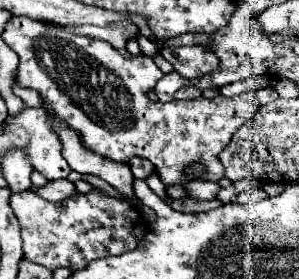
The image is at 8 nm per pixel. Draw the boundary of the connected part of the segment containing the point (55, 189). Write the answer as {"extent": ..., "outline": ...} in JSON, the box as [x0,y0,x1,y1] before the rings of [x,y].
{"extent":[33,180,77,202],"outline":[[[69,180],[49,182],[49,184],[45,184],[45,186],[41,186],[41,188],[33,188],[33,190],[35,190],[35,194],[39,194],[39,196],[43,196],[45,200],[51,200],[51,202],[61,202],[61,200],[77,194],[77,192],[75,192],[75,186],[73,186]]]}

